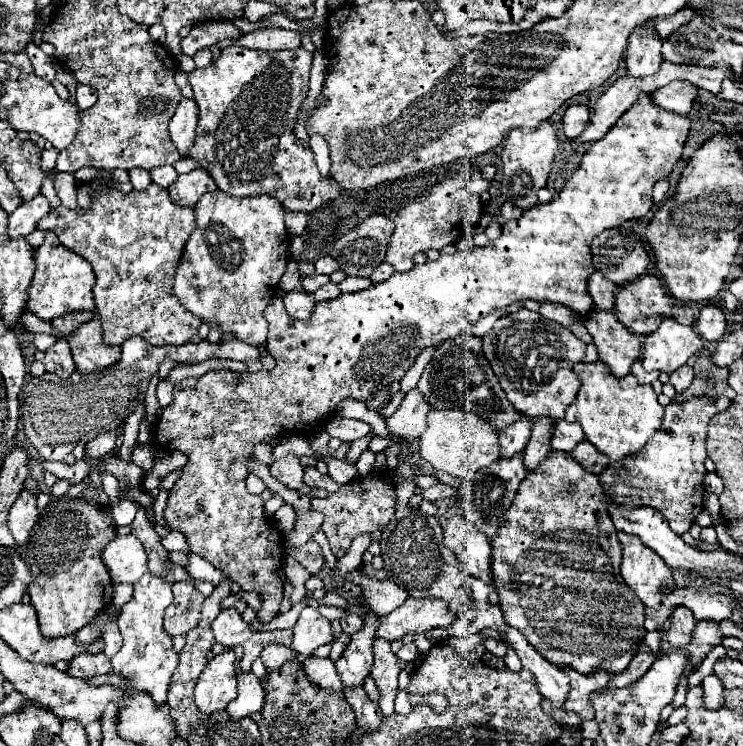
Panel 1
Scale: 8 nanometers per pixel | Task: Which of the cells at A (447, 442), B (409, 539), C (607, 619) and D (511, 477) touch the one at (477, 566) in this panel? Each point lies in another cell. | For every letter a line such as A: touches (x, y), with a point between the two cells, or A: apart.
A: apart
B: touches (449, 548)
C: touches (490, 563)
D: touches (476, 526)

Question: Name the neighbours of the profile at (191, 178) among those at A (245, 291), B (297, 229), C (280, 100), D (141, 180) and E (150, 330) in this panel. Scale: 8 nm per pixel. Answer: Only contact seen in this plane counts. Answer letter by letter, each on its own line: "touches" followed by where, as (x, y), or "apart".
A: touches (203, 195)
B: apart
C: touches (209, 176)
D: apart
E: touches (175, 202)

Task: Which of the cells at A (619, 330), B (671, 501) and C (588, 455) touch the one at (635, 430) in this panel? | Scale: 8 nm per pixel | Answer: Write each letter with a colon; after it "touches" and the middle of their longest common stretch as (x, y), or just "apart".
A: touches (612, 370)
B: touches (646, 442)
C: touches (598, 450)

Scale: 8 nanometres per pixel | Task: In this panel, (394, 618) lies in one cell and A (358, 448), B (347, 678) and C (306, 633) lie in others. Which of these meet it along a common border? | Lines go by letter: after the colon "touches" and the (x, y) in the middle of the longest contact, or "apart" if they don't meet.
A: apart
B: touches (377, 626)
C: apart

